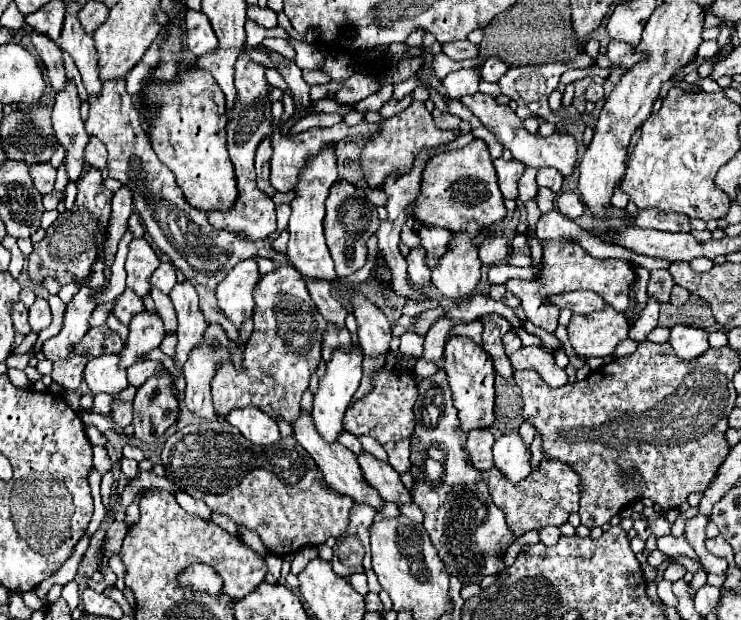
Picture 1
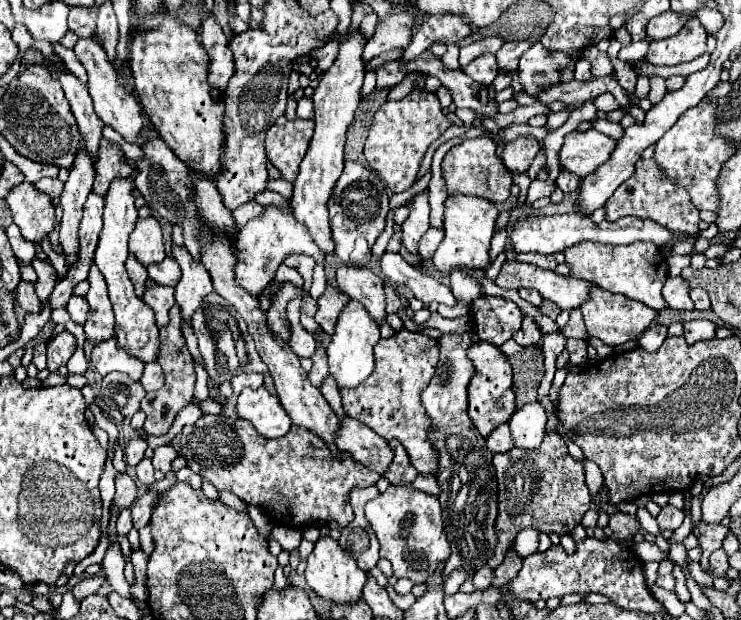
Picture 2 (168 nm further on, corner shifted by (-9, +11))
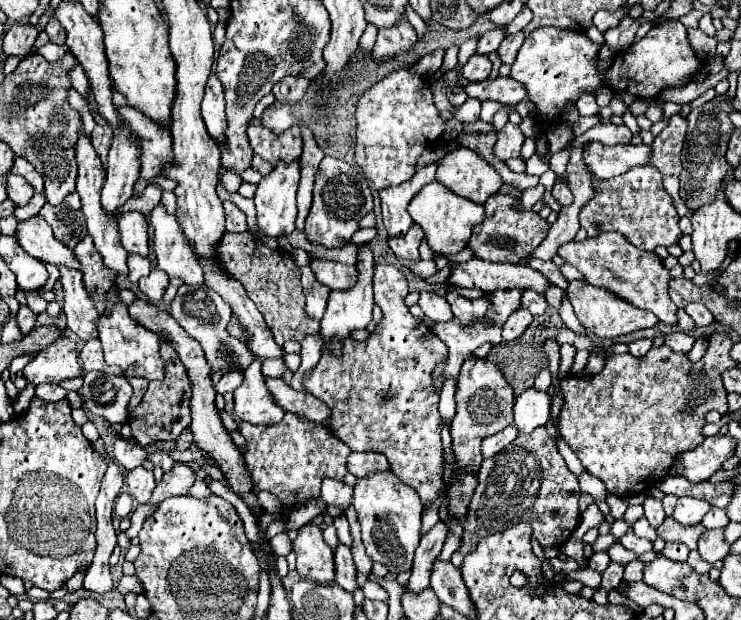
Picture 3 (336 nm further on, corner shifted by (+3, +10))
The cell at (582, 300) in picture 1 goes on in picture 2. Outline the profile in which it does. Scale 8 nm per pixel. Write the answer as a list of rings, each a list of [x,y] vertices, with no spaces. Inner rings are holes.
[[[516,260],[504,262],[504,268],[500,270],[496,284],[514,290],[518,288],[538,290],[546,300],[554,302],[558,308],[582,306],[590,298],[590,288],[592,288],[592,284],[584,280],[558,276],[552,270],[544,270],[534,264],[522,264]]]

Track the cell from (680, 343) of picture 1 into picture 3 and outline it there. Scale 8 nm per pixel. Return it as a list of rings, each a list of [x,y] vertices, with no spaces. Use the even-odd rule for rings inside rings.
[[[668,333],[664,337],[664,345],[668,345],[674,353],[688,353],[694,347],[694,337],[686,335],[686,333]]]

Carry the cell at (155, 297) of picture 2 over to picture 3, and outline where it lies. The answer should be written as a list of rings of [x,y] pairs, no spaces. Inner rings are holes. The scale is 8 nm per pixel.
[[[154,267],[154,269],[150,271],[150,275],[146,275],[146,277],[142,277],[142,279],[138,281],[140,297],[144,297],[146,301],[152,301],[154,305],[160,305],[162,295],[164,295],[168,283],[170,283],[170,281],[168,281],[168,275],[162,273],[162,269]]]

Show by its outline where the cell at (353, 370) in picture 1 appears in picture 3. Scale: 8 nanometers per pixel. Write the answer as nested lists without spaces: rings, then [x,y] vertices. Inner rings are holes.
[[[358,245],[358,255],[356,255],[356,271],[358,271],[358,279],[354,283],[354,287],[346,289],[346,291],[332,291],[330,299],[328,299],[328,307],[326,307],[326,315],[322,317],[322,329],[320,335],[324,337],[324,343],[334,351],[340,353],[340,341],[344,337],[350,335],[350,331],[354,329],[366,329],[366,325],[372,321],[372,311],[370,307],[374,307],[374,295],[372,295],[372,275],[374,275],[374,257],[370,251],[370,245]]]

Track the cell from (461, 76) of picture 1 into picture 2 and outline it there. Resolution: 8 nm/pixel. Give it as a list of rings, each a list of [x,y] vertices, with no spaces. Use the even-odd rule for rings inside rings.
[[[482,54],[476,60],[472,60],[468,66],[462,68],[474,82],[490,86],[494,76],[498,74],[498,66],[496,66],[496,58],[494,54]]]

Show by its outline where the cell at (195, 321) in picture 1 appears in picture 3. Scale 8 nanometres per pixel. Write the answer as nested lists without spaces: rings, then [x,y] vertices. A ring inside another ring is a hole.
[[[158,203],[150,211],[150,223],[154,227],[154,251],[158,257],[158,267],[166,271],[168,277],[182,277],[184,283],[204,283],[204,271],[196,255],[192,255],[176,215],[168,213],[166,207]]]

